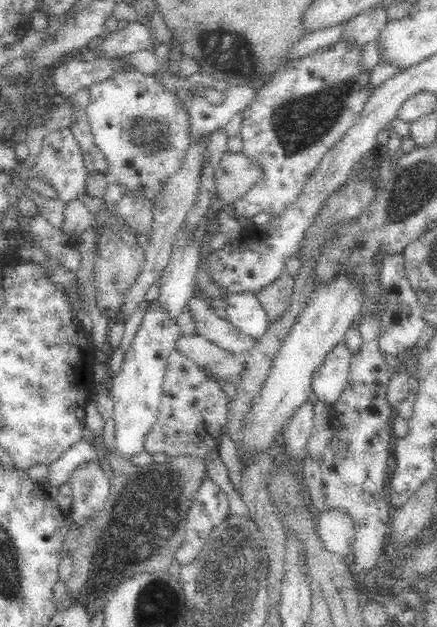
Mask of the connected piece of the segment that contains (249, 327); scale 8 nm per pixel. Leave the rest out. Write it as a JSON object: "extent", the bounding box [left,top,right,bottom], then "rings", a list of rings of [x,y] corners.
{"extent":[223,294,268,342],"rings":[[[235,294],[226,297],[225,316],[223,319],[240,334],[257,342],[268,328],[265,310],[254,294]]]}

